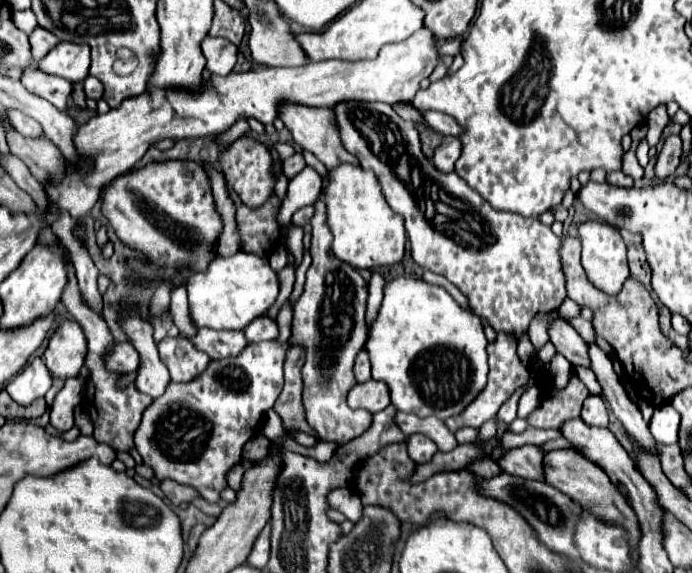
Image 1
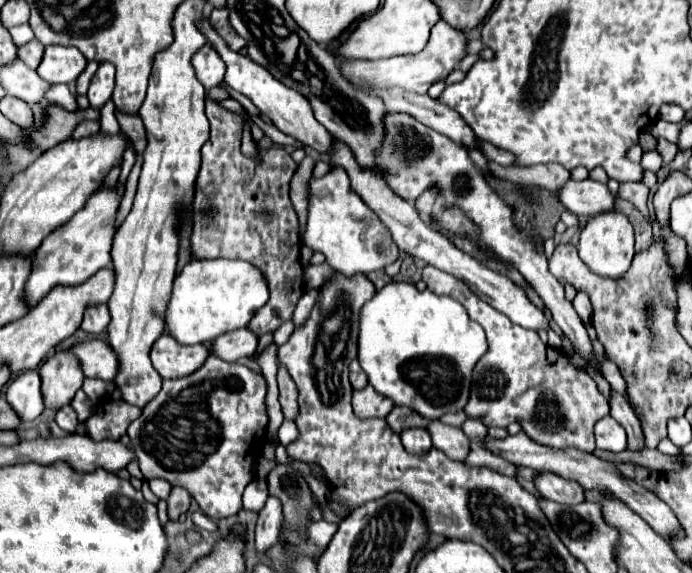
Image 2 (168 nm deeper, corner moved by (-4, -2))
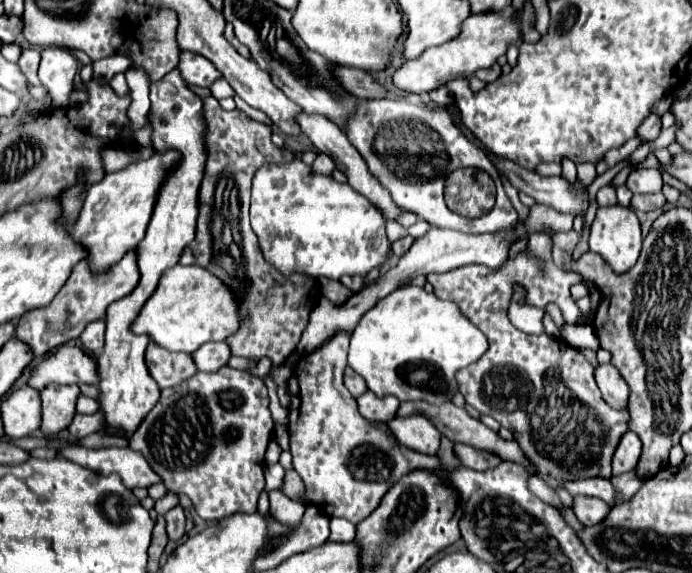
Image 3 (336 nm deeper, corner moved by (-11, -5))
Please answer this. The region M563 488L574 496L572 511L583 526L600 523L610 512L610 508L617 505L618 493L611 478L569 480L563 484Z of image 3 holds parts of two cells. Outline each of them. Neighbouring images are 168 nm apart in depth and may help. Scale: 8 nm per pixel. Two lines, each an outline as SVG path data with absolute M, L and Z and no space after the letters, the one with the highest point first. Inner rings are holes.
M590 477L586 479L569 480L563 484L563 488L573 496L596 497L608 504L610 508L617 505L618 493L616 492L616 487L612 485L611 478Z
M576 495L573 500L572 511L583 526L600 523L610 512L609 505L596 497Z

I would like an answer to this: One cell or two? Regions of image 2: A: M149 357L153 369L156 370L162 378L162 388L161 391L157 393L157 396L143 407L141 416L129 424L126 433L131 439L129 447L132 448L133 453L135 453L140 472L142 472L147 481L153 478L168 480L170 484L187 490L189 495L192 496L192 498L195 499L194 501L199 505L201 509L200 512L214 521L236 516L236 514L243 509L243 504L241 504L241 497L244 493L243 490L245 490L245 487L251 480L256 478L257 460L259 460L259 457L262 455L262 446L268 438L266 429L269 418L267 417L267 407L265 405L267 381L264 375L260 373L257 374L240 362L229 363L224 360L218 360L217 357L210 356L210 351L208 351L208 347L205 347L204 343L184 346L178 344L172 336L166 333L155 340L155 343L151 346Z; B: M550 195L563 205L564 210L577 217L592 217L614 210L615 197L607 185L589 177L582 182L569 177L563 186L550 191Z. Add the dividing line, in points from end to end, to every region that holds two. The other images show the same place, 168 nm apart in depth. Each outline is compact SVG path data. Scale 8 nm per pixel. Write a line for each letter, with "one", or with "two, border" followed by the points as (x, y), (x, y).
A: two, border (209, 355), (191, 373), (181, 377), (162, 379)
B: one

